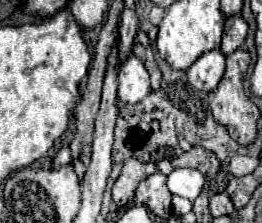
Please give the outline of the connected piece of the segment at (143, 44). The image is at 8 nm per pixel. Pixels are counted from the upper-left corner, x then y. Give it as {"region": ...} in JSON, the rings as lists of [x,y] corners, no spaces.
{"region":[[[139,31],[137,37],[135,37],[135,43],[133,43],[133,53],[145,63],[149,75],[151,75],[151,89],[159,89],[159,83],[161,83],[161,71],[155,63],[155,55],[153,55],[153,49],[151,49],[151,41],[147,37],[145,31]]]}

